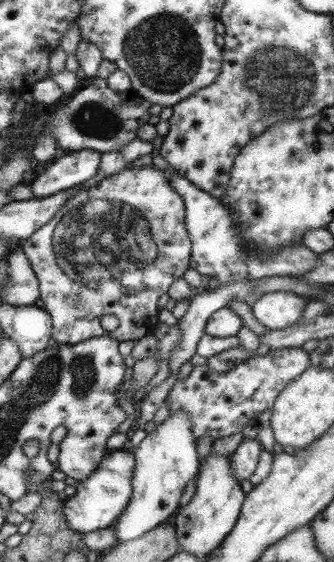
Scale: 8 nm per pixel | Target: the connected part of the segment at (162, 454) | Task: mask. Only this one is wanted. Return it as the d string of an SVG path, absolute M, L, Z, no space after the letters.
M183 412L169 413L160 425L147 430L147 435L132 454L135 459L133 470L133 496L126 511L112 525L117 543L123 544L137 539L157 528L173 511L180 507L179 498L186 485L193 480L199 469L197 461L194 431L191 431L191 419Z

